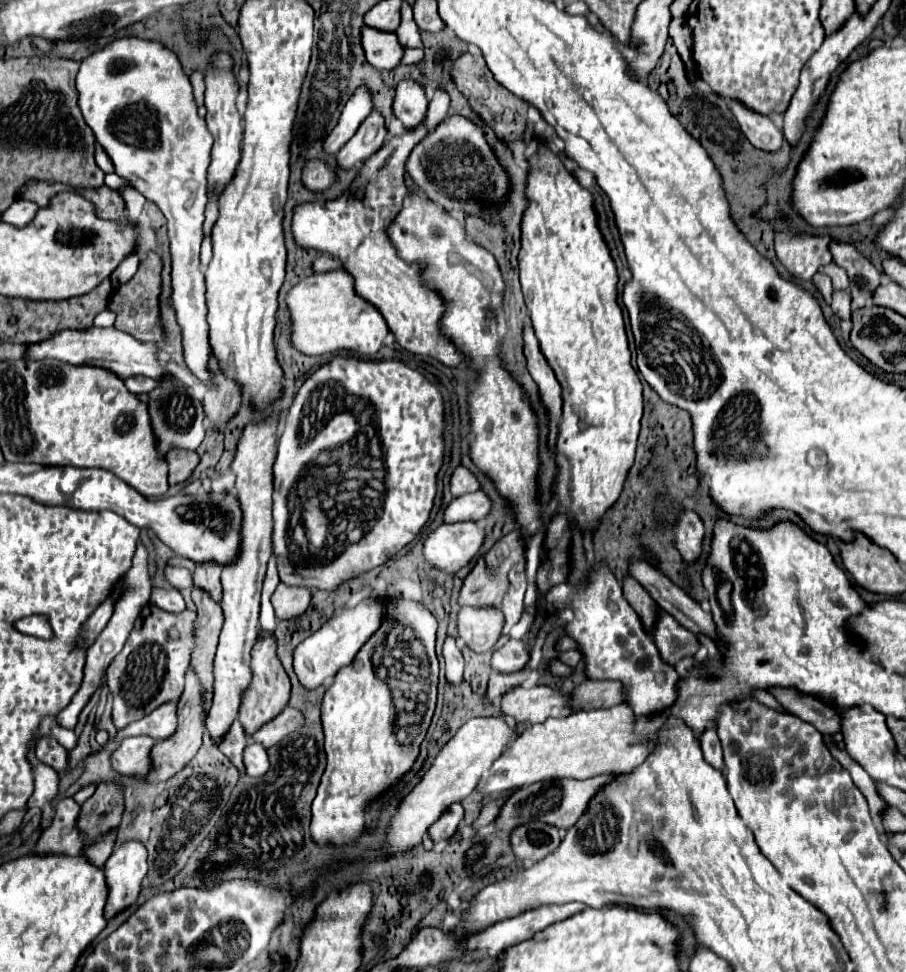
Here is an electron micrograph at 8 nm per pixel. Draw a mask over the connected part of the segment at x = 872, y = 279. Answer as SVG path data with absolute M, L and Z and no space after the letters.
M832 240L830 252L834 256L834 262L848 272L848 292L852 296L852 310L872 304L872 294L876 286L880 286L880 272L850 244Z

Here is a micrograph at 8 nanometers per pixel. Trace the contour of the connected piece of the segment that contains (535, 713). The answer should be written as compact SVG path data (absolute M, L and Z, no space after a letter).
M516 686L500 698L500 710L506 716L512 716L524 728L544 722L548 718L568 716L570 708L566 706L566 694L552 690L548 686Z

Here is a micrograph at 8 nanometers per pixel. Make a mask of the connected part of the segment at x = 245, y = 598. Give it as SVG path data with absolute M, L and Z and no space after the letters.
M272 416L258 424L248 424L238 442L236 456L232 460L232 472L236 476L234 490L242 510L240 528L240 552L238 556L222 566L222 612L224 628L214 660L214 704L208 714L208 732L218 742L238 716L240 694L248 688L250 672L250 650L256 642L260 590L266 574L266 564L272 556L272 464L278 446L278 416Z

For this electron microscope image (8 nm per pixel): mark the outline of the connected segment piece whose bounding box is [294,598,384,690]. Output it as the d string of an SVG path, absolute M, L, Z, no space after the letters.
M366 598L358 606L350 610L342 610L338 616L330 618L318 632L308 636L304 642L300 642L294 650L294 672L298 676L298 682L306 690L314 690L322 686L330 676L336 676L336 672L350 664L356 656L356 652L362 648L362 644L370 638L370 634L376 632L384 616L384 606L376 598Z

